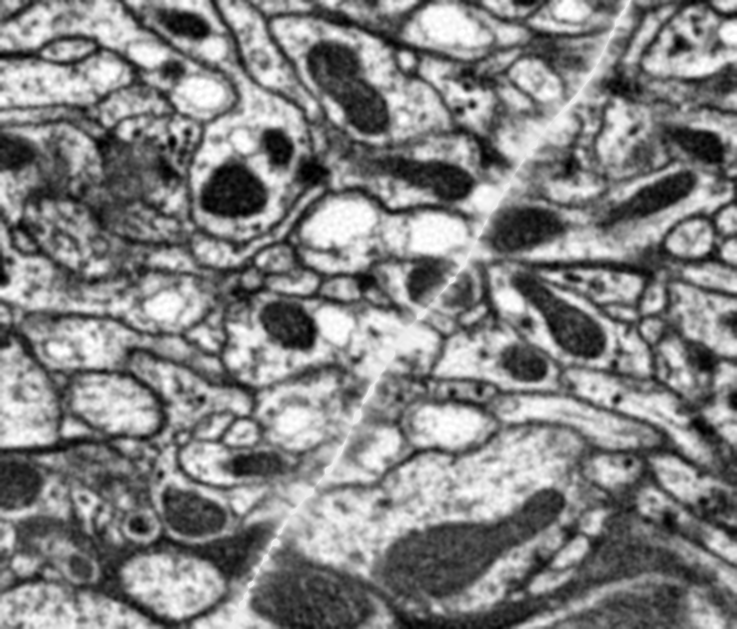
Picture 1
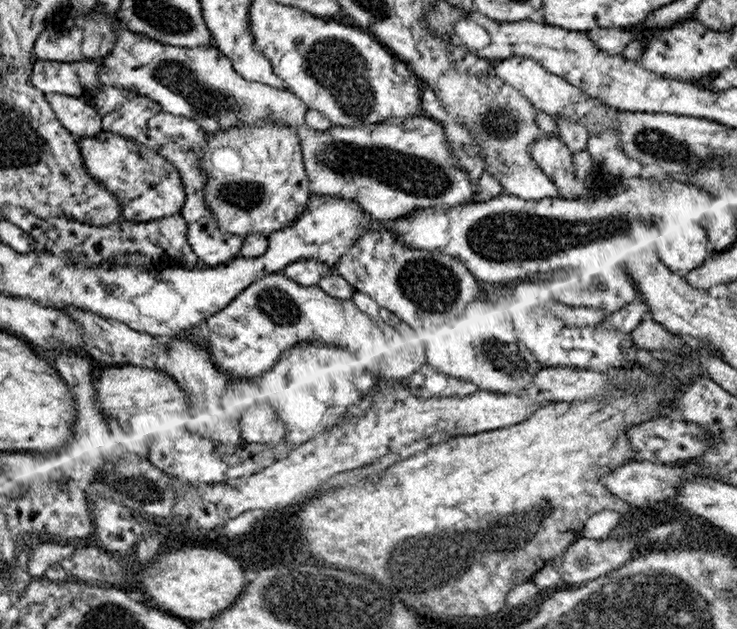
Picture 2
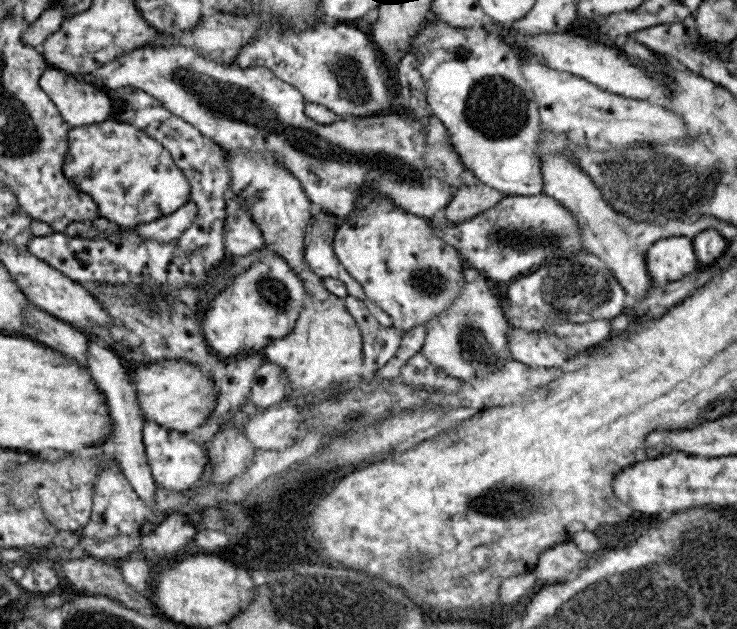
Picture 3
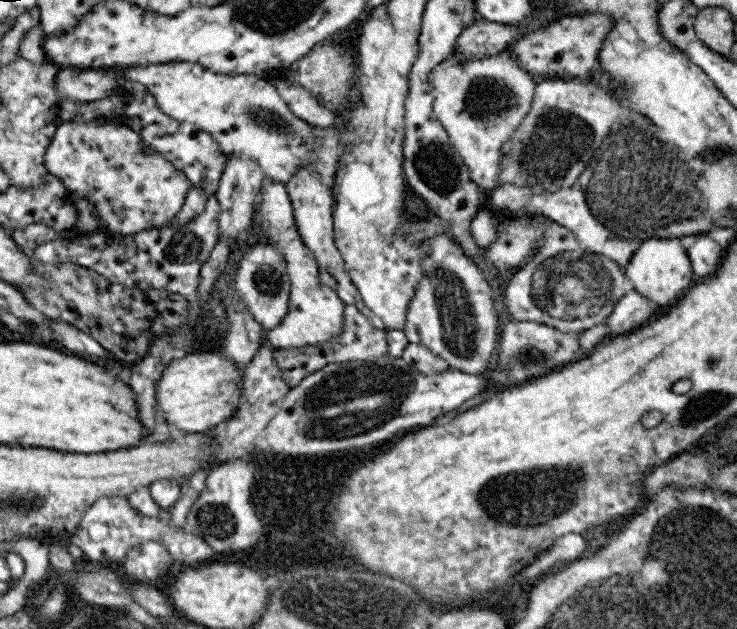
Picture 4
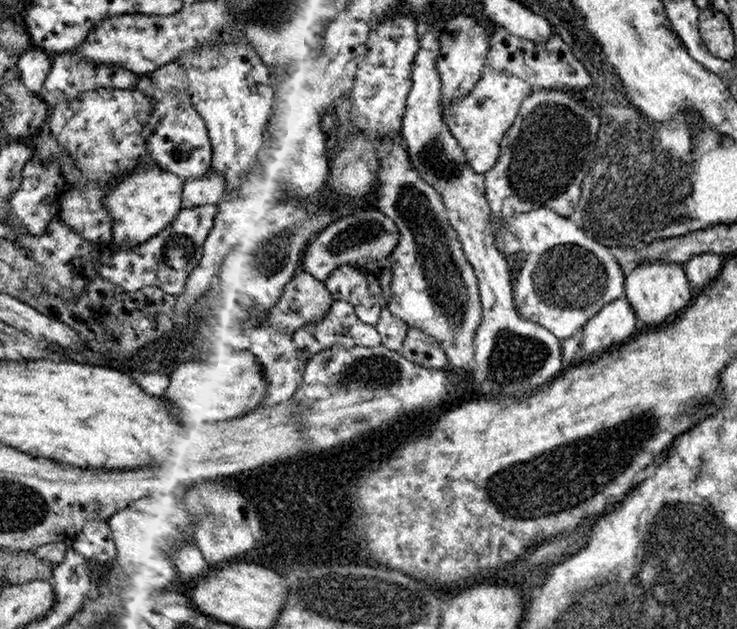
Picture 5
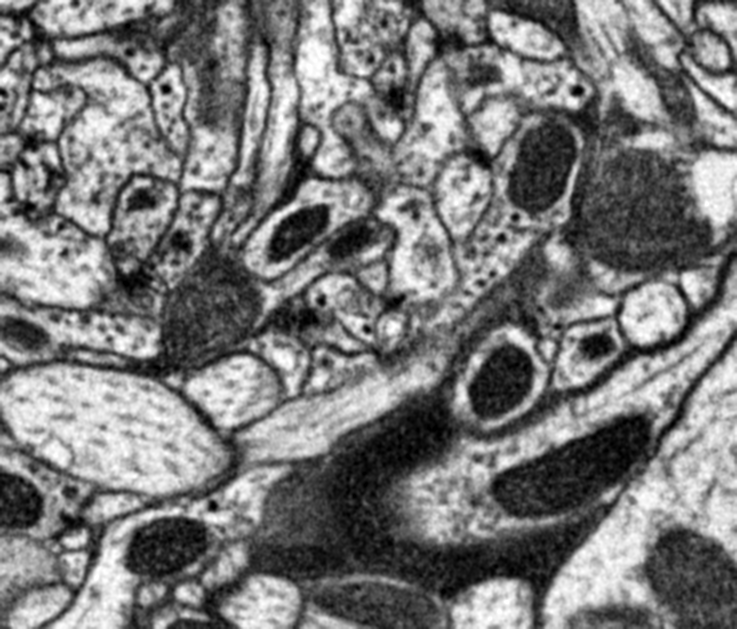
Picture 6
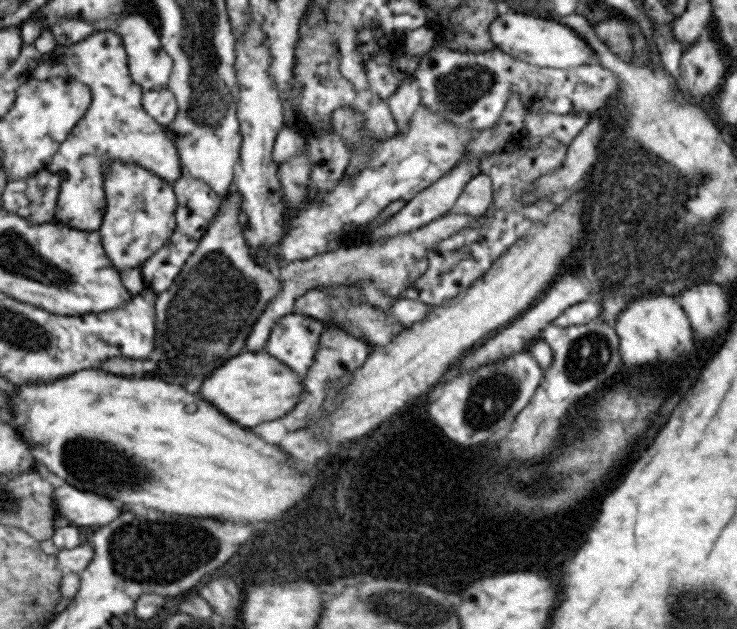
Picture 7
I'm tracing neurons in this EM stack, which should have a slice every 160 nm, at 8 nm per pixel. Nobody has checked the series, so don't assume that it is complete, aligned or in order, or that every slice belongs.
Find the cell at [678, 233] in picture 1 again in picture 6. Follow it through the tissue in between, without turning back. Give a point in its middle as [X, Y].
[654, 314]

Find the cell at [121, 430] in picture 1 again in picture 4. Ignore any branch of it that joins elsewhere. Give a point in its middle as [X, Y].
[198, 393]

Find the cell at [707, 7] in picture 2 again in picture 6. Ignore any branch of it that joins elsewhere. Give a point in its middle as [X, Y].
[710, 51]

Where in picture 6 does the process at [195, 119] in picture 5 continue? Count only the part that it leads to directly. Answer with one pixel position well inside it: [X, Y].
[169, 90]

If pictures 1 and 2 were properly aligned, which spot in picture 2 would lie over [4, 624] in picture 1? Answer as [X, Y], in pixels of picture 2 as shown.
[12, 617]

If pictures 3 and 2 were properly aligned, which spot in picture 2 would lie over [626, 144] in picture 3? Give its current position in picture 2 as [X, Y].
[621, 146]

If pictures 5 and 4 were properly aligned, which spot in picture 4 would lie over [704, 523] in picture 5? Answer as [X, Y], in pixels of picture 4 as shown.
[703, 528]

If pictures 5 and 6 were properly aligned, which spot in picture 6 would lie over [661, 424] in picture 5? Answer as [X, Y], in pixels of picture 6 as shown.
[660, 429]

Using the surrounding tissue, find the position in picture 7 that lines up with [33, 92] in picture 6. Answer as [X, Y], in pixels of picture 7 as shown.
[33, 92]

